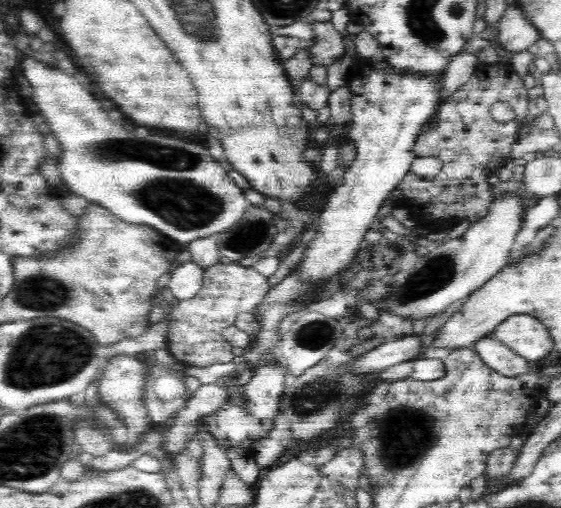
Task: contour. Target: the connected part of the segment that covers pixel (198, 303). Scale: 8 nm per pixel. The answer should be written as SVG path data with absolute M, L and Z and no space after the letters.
M237 262L204 268L204 283L200 291L189 300L180 300L172 308L168 323L170 353L180 364L211 366L233 360L232 344L222 337L222 330L235 324L241 312L252 312L270 289L267 277L253 267L245 268Z

